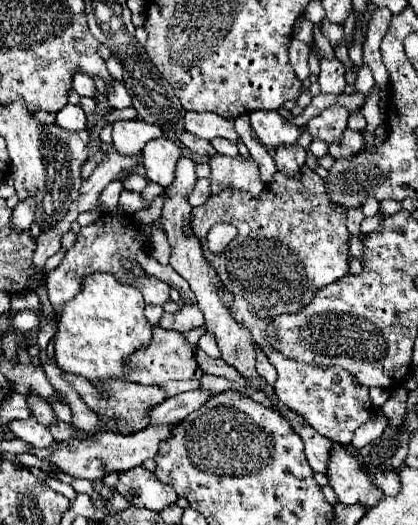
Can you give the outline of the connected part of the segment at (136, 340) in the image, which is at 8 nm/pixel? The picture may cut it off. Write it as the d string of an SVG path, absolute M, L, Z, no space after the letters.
M90 274L84 280L82 292L66 302L60 314L60 328L56 334L56 364L58 368L84 376L98 386L102 396L110 396L102 388L104 382L124 378L126 360L140 348L152 342L152 324L144 316L144 300L138 288L120 284L110 274Z

